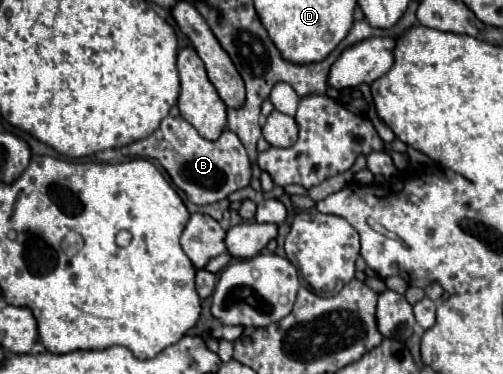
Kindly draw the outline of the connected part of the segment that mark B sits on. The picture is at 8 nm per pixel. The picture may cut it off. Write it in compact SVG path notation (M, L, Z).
M166 117L162 119L160 127L130 145L124 145L120 149L126 157L152 157L162 163L162 167L172 177L174 185L178 185L182 191L186 191L188 199L196 205L208 205L226 199L230 193L244 189L250 185L252 179L252 167L248 153L240 139L232 131L224 131L220 139L208 141L198 135L198 131L182 117Z

